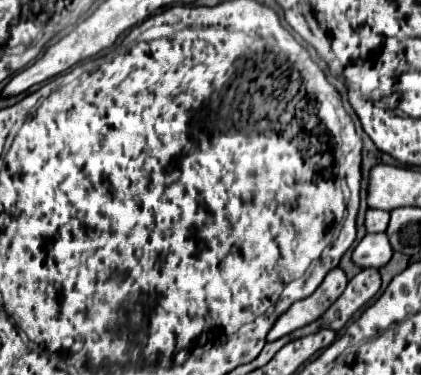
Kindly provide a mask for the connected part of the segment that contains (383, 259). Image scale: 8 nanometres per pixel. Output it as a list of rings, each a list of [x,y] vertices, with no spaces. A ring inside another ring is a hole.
[[[366,234],[352,250],[352,262],[360,268],[380,268],[392,258],[386,234]]]

